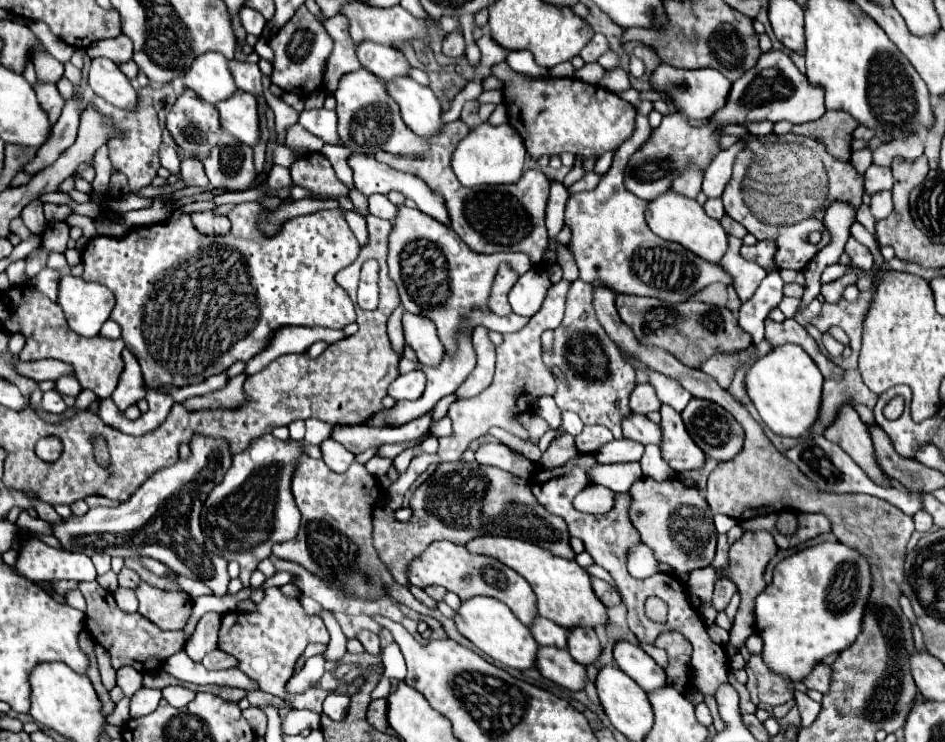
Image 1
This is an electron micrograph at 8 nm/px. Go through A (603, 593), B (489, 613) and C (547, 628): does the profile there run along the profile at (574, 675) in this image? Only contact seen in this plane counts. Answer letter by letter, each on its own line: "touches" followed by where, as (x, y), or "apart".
A: apart
B: touches (536, 656)
C: touches (553, 646)

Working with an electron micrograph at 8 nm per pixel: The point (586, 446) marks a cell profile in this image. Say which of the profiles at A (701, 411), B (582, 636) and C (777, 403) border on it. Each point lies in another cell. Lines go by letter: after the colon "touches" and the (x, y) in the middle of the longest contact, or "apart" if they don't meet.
A: apart
B: apart
C: apart

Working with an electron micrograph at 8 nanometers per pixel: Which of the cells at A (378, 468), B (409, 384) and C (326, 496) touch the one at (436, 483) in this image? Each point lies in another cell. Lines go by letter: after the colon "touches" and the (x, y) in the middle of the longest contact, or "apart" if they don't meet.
A: apart
B: apart
C: touches (375, 547)

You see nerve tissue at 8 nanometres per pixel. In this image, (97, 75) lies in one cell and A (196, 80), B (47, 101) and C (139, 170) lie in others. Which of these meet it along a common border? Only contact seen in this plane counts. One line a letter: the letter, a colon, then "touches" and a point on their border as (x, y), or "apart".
A: apart
B: apart
C: touches (114, 104)

